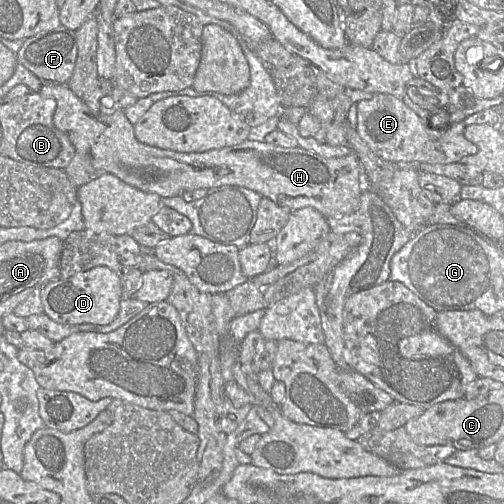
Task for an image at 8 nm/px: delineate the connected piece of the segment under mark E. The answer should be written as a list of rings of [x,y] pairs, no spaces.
[[[378,93],[371,99],[357,102],[356,105],[355,129],[361,139],[379,157],[397,166],[414,166],[419,163],[450,164],[478,152],[478,147],[463,135],[466,127],[463,121],[449,125],[446,129],[429,121],[432,128],[441,128],[439,133],[430,135],[418,115],[402,99],[393,95]]]

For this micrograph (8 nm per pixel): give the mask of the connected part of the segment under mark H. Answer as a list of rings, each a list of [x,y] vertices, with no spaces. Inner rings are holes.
[[[43,83],[39,93],[56,100],[53,123],[68,135],[76,153],[95,169],[112,174],[141,191],[168,198],[197,189],[237,185],[291,211],[313,207],[326,218],[342,217],[359,207],[365,184],[362,166],[353,151],[343,157],[327,158],[300,146],[285,148],[246,139],[237,145],[205,152],[177,152],[139,142],[134,125],[123,110],[110,115],[94,113],[67,84]]]

